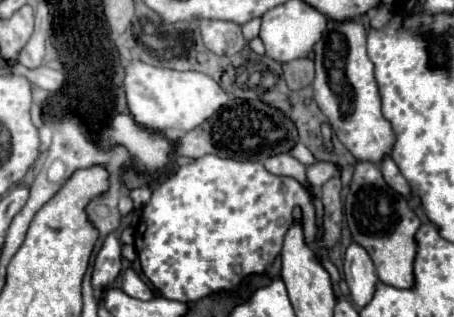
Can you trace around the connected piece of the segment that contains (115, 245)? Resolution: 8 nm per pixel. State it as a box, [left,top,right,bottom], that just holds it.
[93,234,121,286]

